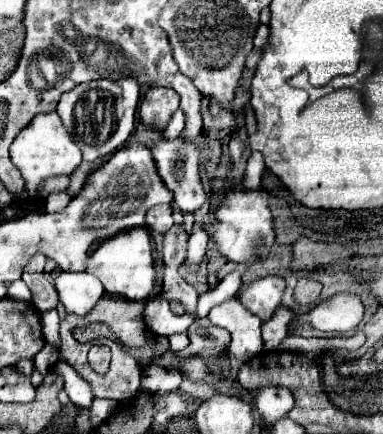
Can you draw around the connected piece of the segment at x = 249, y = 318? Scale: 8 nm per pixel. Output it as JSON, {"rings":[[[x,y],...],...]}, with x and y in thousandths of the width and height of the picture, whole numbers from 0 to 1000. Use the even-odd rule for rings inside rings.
{"rings":[[[606,684],[580,700],[561,705],[543,724],[543,735],[601,763],[606,790],[595,800],[601,818],[621,823],[627,832],[658,827],[658,818],[684,809],[684,772],[679,772],[679,730],[653,721],[616,684]]]}

